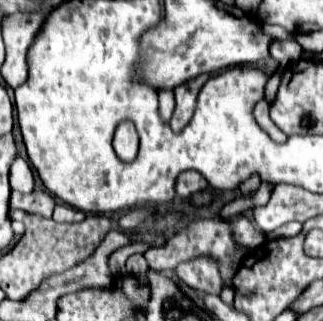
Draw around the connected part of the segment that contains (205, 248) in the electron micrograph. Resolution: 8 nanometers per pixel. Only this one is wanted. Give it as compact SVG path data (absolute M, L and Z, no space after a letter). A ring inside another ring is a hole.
M204 219L204 221L196 221L192 225L188 225L188 229L178 231L172 239L168 239L168 243L164 247L152 247L144 253L150 269L154 271L170 271L174 269L178 263L194 259L202 253L210 253L214 259L218 259L220 263L220 273L222 279L228 279L232 275L232 271L236 269L236 265L240 263L240 253L238 253L238 245L232 241L232 235L228 233L230 225L226 225L220 219Z

